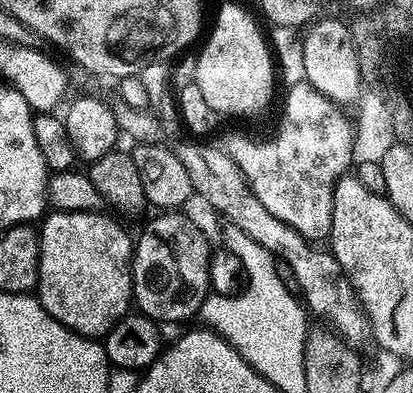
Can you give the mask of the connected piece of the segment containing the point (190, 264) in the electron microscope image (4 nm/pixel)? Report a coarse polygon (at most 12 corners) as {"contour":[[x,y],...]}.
{"contour":[[184,213],[134,239],[132,297],[161,324],[199,316],[213,248]]}

